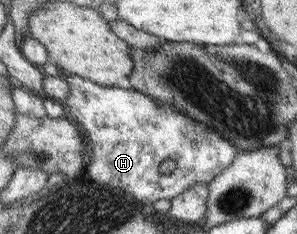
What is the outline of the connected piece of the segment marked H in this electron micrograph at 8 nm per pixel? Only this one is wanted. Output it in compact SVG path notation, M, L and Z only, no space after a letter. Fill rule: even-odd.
M61 73L61 76L69 86L67 97L60 101L66 116L87 133L86 141L89 143L89 149L86 155L86 167L89 177L97 183L121 189L133 195L137 201L155 203L159 199L172 200L198 183L208 184L221 171L231 166L239 152L232 143L213 133L211 129L205 129L205 125L187 117L174 105L168 103L161 105L152 97L133 89L99 85L97 82L73 74ZM166 159L172 159L177 164L171 173L161 175L159 165Z

